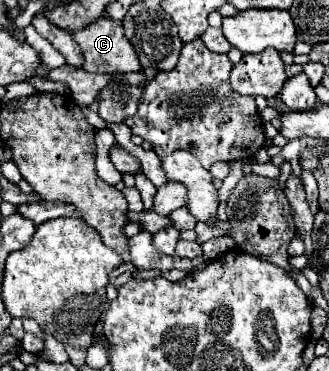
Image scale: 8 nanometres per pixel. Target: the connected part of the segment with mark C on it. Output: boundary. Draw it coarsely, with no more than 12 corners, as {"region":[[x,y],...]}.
{"region":[[108,16],[72,34],[88,72],[142,70],[120,22]]}

